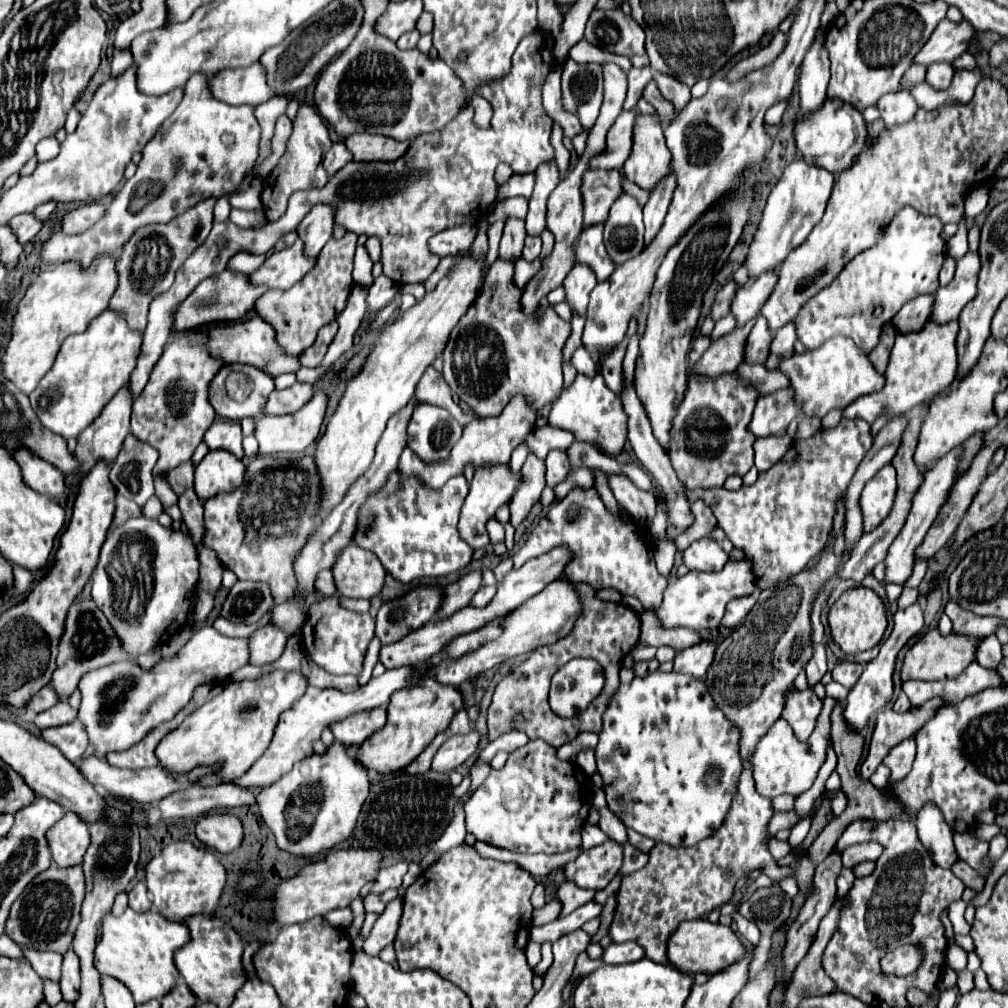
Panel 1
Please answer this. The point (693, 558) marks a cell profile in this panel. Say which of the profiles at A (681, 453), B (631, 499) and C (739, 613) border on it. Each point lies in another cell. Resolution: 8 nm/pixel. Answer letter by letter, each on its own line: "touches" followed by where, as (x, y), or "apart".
A: apart
B: apart
C: apart

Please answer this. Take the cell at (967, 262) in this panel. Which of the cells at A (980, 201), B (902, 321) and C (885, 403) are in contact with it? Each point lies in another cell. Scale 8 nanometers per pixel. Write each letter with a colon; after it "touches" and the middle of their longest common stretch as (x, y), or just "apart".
A: apart
B: touches (932, 310)
C: touches (943, 322)

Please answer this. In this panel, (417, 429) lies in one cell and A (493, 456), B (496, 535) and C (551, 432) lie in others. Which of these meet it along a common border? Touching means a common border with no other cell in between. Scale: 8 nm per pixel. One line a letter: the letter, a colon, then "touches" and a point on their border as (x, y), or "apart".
A: touches (435, 461)
B: apart
C: apart

